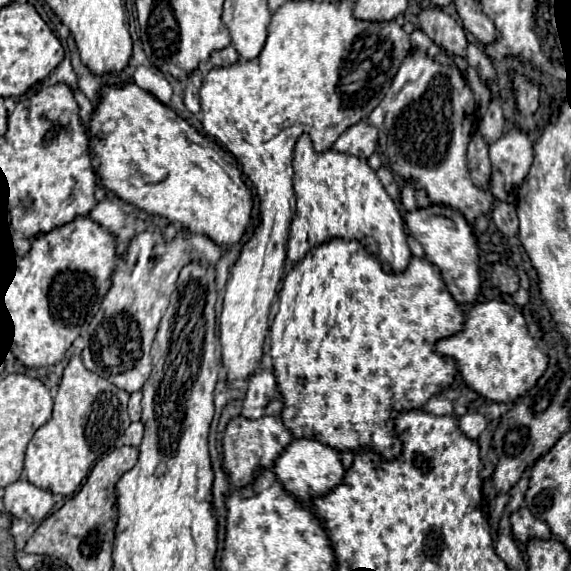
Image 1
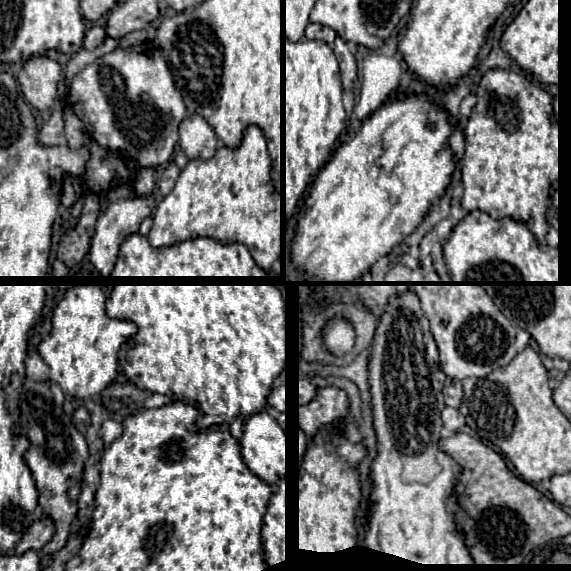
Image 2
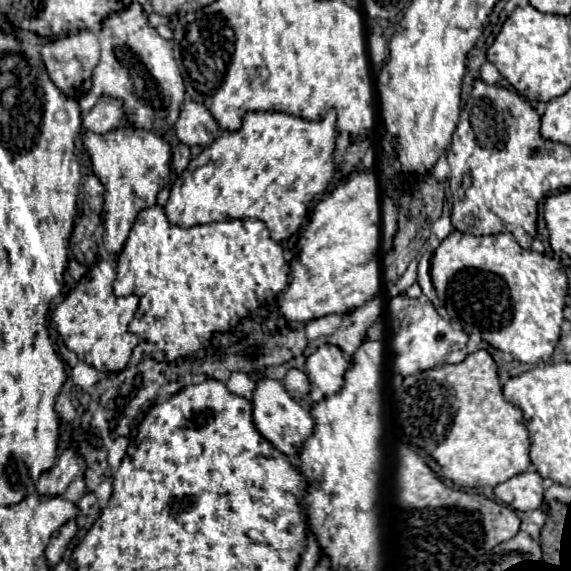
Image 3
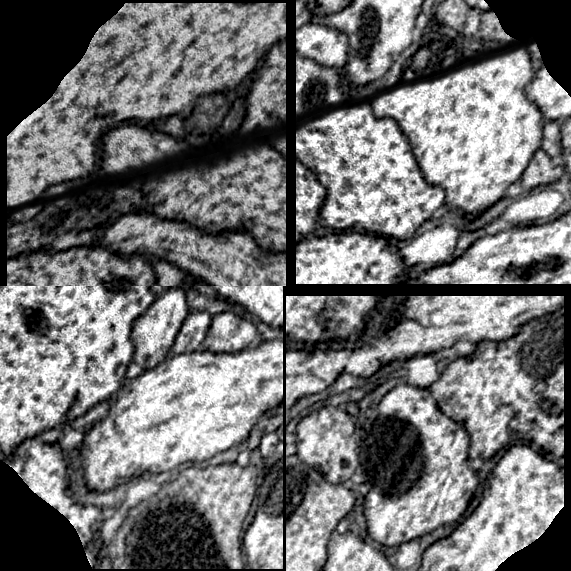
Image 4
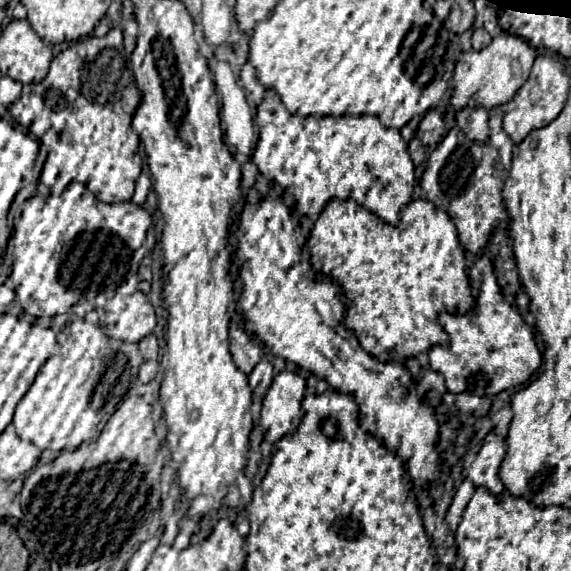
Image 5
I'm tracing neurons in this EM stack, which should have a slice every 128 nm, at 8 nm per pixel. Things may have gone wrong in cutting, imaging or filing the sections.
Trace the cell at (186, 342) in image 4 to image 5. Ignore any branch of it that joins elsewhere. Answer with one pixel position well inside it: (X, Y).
(259, 380)

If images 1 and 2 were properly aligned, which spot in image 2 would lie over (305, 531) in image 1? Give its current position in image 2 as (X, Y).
(276, 526)

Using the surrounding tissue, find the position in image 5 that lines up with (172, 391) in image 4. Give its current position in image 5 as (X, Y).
(229, 433)

